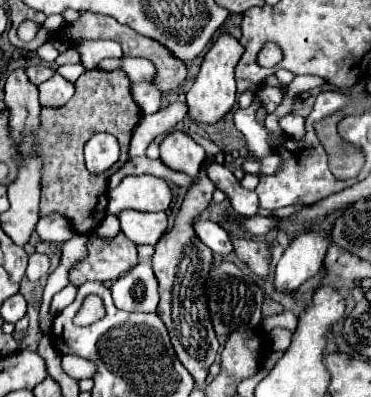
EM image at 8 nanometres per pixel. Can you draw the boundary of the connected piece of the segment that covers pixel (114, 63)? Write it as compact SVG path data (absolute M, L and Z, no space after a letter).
M108 58L100 62L102 70L122 70L130 80L130 92L134 102L144 114L154 114L160 110L162 92L154 86L156 68L148 58Z

